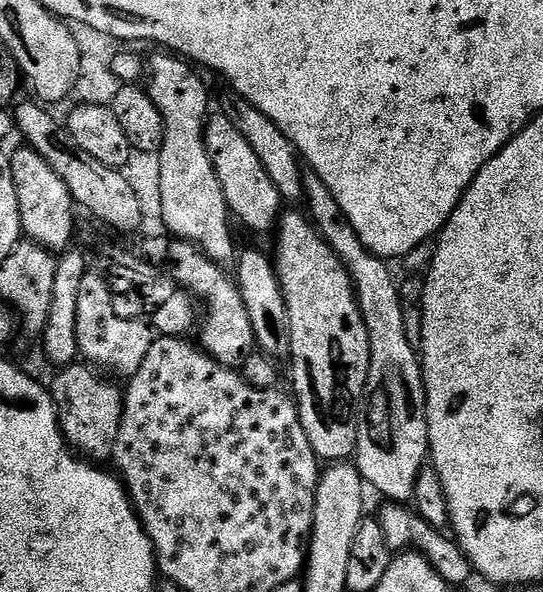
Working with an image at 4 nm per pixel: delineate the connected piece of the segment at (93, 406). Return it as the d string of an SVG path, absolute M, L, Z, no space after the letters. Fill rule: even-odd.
M86 363L67 365L55 373L58 374L55 375L54 382L49 382L48 388L62 437L85 460L91 463L109 462L114 455L116 435L120 435L123 390L117 389L113 380L107 379L97 368Z

